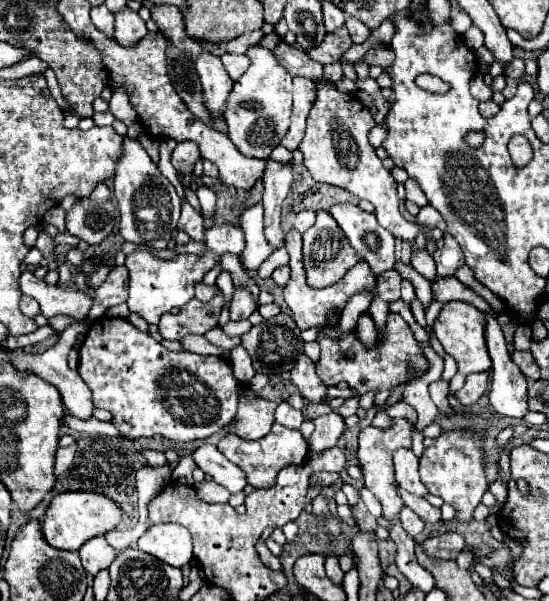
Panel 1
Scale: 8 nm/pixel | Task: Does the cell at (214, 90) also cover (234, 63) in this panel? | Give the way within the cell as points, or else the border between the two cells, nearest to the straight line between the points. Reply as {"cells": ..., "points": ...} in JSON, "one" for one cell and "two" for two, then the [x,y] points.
{"cells":"two","points":[[220,58],[221,62],[223,63],[223,66],[225,67],[225,70],[227,71],[227,74],[229,74],[231,80],[233,80],[234,83]]}

